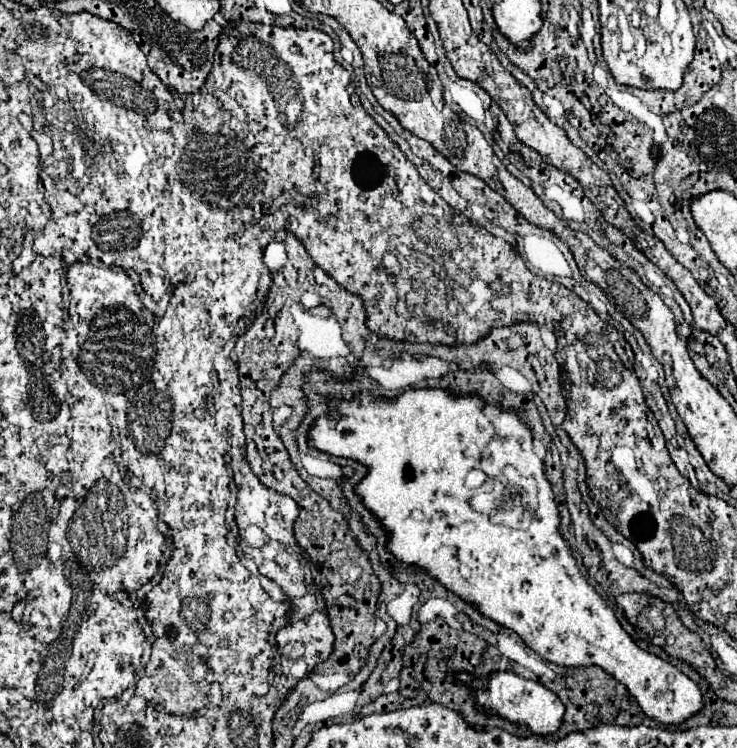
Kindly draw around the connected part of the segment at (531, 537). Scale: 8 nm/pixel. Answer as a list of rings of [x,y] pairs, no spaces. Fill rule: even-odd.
[[[421,388],[421,390],[405,390],[403,394],[399,394],[397,398],[385,398],[373,392],[357,392],[353,394],[351,400],[345,398],[325,398],[327,400],[327,408],[329,412],[315,418],[311,430],[307,432],[307,444],[323,454],[329,456],[337,456],[337,458],[351,458],[357,460],[359,464],[367,466],[367,476],[355,486],[355,494],[361,498],[363,506],[375,514],[375,518],[379,520],[381,528],[387,532],[387,550],[399,560],[399,562],[409,562],[413,566],[419,566],[425,574],[429,574],[433,580],[441,582],[449,592],[457,594],[463,602],[471,604],[479,614],[483,614],[485,618],[491,618],[493,622],[497,622],[503,628],[513,630],[517,636],[523,638],[523,642],[537,652],[543,660],[559,664],[559,666],[599,666],[605,672],[609,672],[613,678],[617,678],[627,690],[629,694],[637,700],[637,704],[641,706],[641,710],[645,712],[647,718],[657,720],[665,726],[677,726],[685,720],[689,720],[691,716],[699,714],[705,704],[703,704],[703,692],[701,688],[689,678],[685,676],[677,666],[673,666],[671,662],[649,654],[647,650],[641,650],[631,636],[623,630],[623,626],[617,622],[613,610],[605,604],[605,600],[593,590],[593,586],[583,578],[577,560],[573,558],[573,552],[569,548],[569,544],[565,542],[559,524],[561,524],[561,514],[559,508],[555,504],[555,494],[551,490],[551,484],[545,476],[545,464],[541,458],[537,458],[533,454],[533,434],[531,428],[521,420],[519,410],[517,408],[503,408],[499,404],[487,404],[479,394],[453,394],[449,390],[441,390],[441,388]],[[505,466],[513,466],[521,476],[523,482],[519,484],[509,484],[509,480],[503,476],[503,468]],[[473,470],[481,470],[487,480],[479,486],[479,488],[469,488],[467,486],[467,476]],[[491,502],[499,502],[495,508],[491,508]]]

